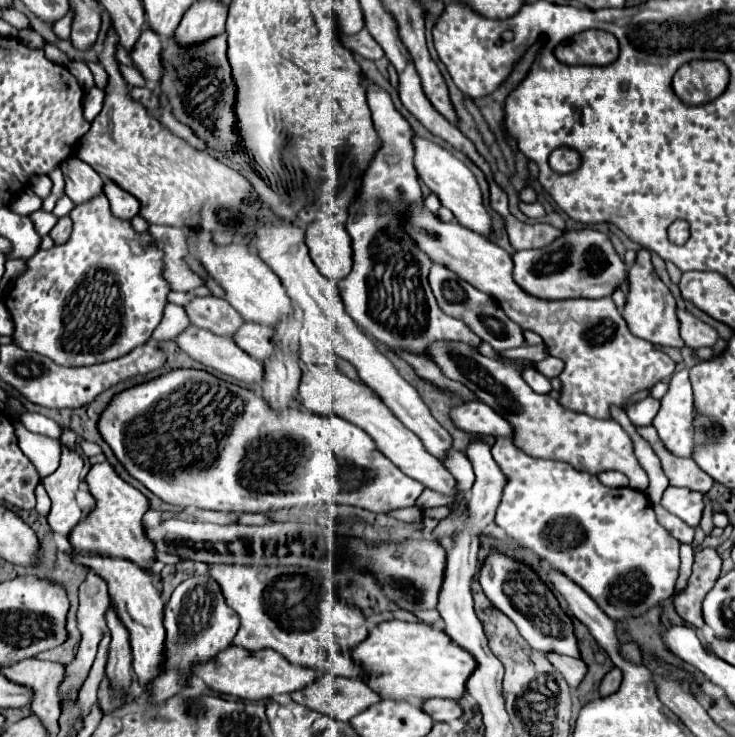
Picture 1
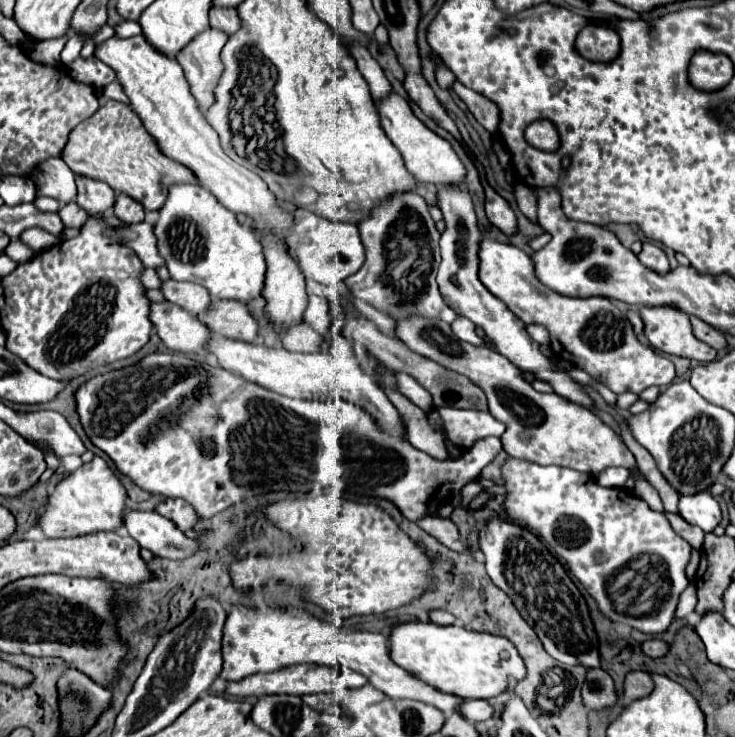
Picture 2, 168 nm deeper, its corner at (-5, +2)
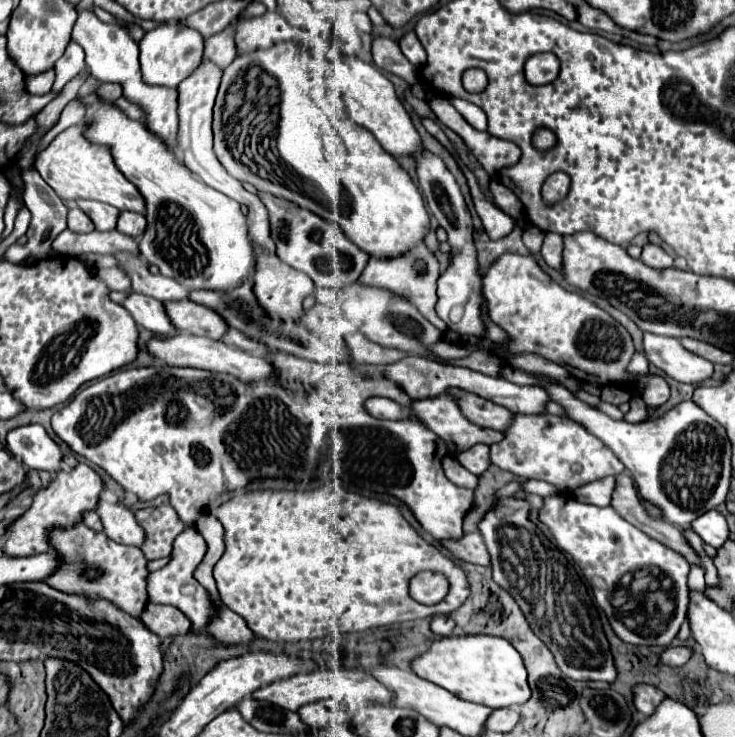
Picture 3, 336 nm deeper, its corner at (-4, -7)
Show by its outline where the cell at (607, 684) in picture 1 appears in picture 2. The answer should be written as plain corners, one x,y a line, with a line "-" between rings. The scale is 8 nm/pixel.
629,672
625,676
625,682
623,682
623,696
631,702
631,700
637,700
641,696
647,696
653,688
653,682
649,678
647,672

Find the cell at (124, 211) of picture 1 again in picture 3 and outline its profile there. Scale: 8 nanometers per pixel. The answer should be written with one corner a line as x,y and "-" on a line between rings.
122,211
118,217
116,229
130,237
140,237
146,229
146,217
140,213
134,213
134,211

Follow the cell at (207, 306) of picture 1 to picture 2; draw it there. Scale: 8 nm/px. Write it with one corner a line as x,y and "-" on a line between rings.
167,280
167,282
163,282
161,292
165,294
165,298
169,302
185,308
193,316
207,312
213,304
213,298
207,292
207,288
199,288
199,284
191,284
191,282

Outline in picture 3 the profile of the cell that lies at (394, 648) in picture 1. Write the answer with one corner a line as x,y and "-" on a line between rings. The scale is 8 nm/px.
464,635
442,637
430,645
430,649
412,659
412,671
436,683
438,687
454,693
460,699
480,703
492,709
522,705
530,699
530,687
526,681
526,667
520,653
502,637
492,635

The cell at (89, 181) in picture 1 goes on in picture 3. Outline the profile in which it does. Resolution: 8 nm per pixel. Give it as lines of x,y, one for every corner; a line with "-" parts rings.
80,199
78,207
90,215
90,219
94,221
98,231
110,231
110,229
116,227
120,211
114,209
112,205
106,205
106,203
100,203
100,201
84,201
84,199

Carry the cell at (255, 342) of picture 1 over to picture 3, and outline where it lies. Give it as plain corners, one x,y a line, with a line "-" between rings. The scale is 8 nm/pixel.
166,301
164,303
166,315
170,317
174,329
190,333
190,335
202,335
210,339
220,339
228,325
224,319
214,313
212,309
206,309
204,305
194,305
194,301

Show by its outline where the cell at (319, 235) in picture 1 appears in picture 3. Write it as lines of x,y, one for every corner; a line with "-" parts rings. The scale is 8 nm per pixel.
258,191
258,197
266,205
270,217
270,237
274,237
274,245
278,249
276,255
280,261
304,271
316,287
336,287
336,283
350,285
362,275
370,257
342,233
340,225
326,221
316,213
294,205
292,201
282,201
282,197
262,191

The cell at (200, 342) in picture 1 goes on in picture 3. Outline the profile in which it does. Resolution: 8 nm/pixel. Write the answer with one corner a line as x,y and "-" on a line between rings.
130,291
122,303
122,307
134,317
134,321
156,335
174,335
176,329
170,323
162,303
154,297
146,297
142,293

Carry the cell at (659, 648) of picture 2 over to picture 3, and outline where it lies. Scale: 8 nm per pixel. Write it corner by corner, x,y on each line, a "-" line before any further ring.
668,647
662,651
660,659
670,667
682,667
692,657
692,653
694,651
690,647

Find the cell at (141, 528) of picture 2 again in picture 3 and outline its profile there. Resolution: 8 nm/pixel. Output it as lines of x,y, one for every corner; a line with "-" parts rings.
98,501
96,513
104,525
104,533
112,541
122,545
134,545
134,547
138,547
144,541
142,527
136,523
132,511
126,509
122,503

